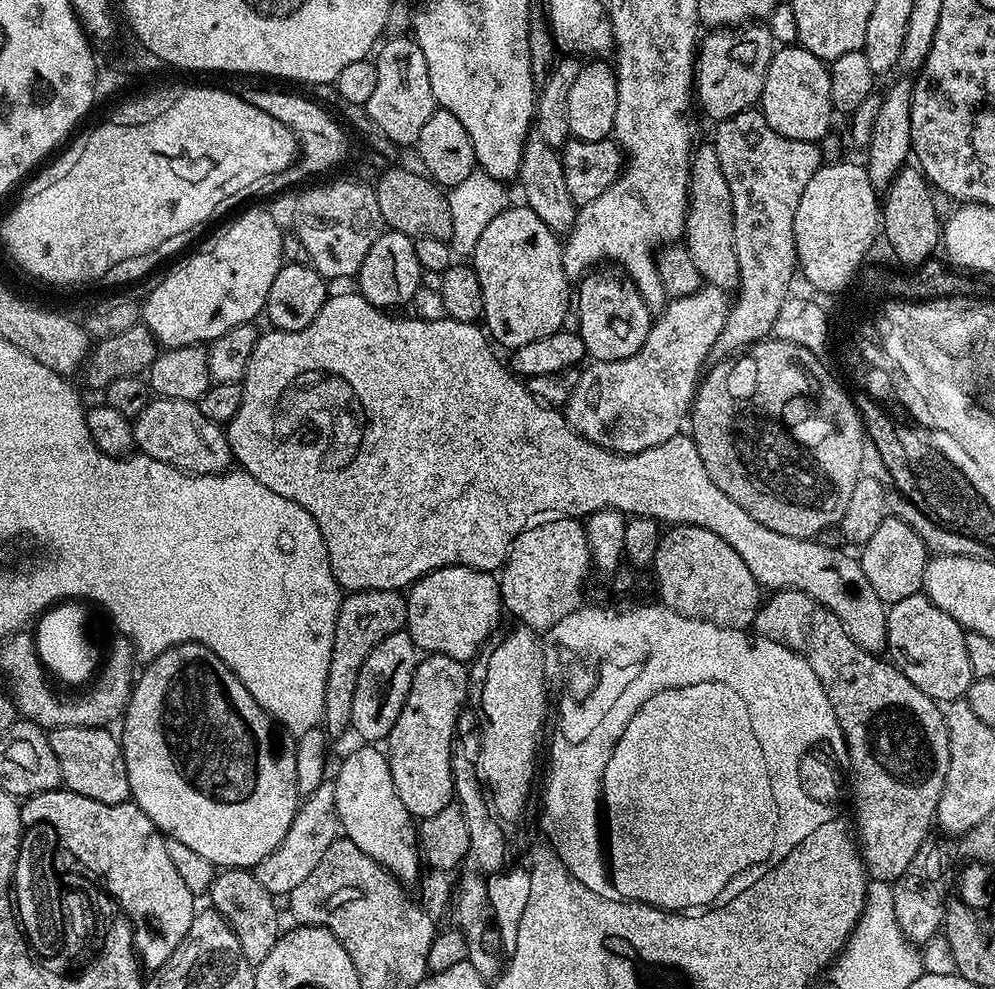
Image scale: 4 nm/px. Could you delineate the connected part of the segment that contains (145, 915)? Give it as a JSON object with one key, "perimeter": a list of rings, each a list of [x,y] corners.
{"perimeter":[[[61,786],[37,796],[27,797],[20,804],[20,819],[28,826],[47,826],[65,853],[77,865],[81,864],[81,869],[87,870],[98,880],[100,876],[101,882],[104,883],[103,891],[108,891],[107,895],[120,903],[121,910],[125,912],[121,913],[132,926],[132,944],[136,948],[141,965],[148,970],[161,968],[170,958],[170,954],[174,954],[182,938],[186,938],[186,930],[190,930],[190,922],[198,911],[198,900],[182,883],[178,870],[174,870],[174,865],[170,863],[170,854],[166,851],[166,837],[154,826],[154,822],[150,822],[147,814],[134,802],[94,802],[94,798],[86,798]]]}

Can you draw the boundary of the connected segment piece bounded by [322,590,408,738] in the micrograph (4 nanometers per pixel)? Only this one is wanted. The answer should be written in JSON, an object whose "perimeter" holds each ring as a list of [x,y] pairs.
{"perimeter":[[[370,590],[345,595],[340,601],[334,646],[330,654],[330,670],[326,670],[326,702],[323,727],[329,737],[336,738],[352,727],[354,689],[362,662],[370,658],[370,650],[390,634],[401,631],[408,623],[408,602],[399,591]]]}

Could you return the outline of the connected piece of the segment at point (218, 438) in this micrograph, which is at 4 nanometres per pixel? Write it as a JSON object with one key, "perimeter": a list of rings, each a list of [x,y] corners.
{"perimeter":[[[149,399],[140,416],[135,417],[132,433],[136,439],[135,447],[143,455],[154,458],[158,462],[166,462],[170,466],[190,472],[194,476],[219,476],[233,467],[232,451],[228,445],[228,433],[221,425],[206,418],[202,414],[199,403],[191,400]]]}

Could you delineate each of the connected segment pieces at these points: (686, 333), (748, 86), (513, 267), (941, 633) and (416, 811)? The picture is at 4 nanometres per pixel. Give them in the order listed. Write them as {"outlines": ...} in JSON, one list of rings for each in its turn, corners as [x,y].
{"outlines":[[[[702,286],[689,296],[677,296],[655,317],[650,334],[646,342],[642,342],[642,350],[638,350],[638,354],[621,360],[589,363],[583,369],[585,372],[575,377],[566,405],[568,425],[590,442],[608,452],[617,452],[619,456],[636,456],[642,450],[650,450],[650,446],[658,446],[681,435],[683,428],[680,427],[683,424],[685,427],[689,419],[702,369],[709,363],[714,342],[718,342],[718,334],[722,334],[722,326],[730,311],[729,297],[727,300],[724,296],[727,296],[725,289],[711,286]]],[[[749,22],[739,26],[725,26],[709,31],[709,36],[699,41],[694,73],[694,96],[701,108],[712,122],[734,118],[748,108],[759,105],[762,86],[766,82],[766,70],[772,61],[774,41],[771,30],[760,22]]],[[[527,206],[519,207],[505,208],[498,218],[494,218],[494,222],[490,222],[490,226],[486,226],[486,230],[482,230],[482,238],[478,238],[478,246],[470,257],[471,267],[475,269],[482,290],[482,320],[487,335],[505,350],[526,346],[526,342],[538,342],[538,338],[561,331],[565,327],[564,319],[568,316],[570,281],[564,272],[561,237],[552,232],[550,226],[546,226],[546,222],[534,214],[534,210]]],[[[923,594],[902,598],[887,605],[887,609],[886,652],[896,669],[931,700],[947,702],[967,697],[974,677],[970,657],[966,655],[966,629],[950,618],[946,610],[938,610],[931,598]]],[[[428,654],[417,663],[414,670],[414,678],[410,686],[410,694],[406,694],[406,702],[402,706],[402,714],[398,714],[398,722],[394,722],[394,726],[390,730],[390,734],[386,738],[386,755],[390,766],[390,775],[394,782],[394,790],[398,792],[398,796],[402,800],[402,805],[406,806],[406,810],[413,818],[425,820],[434,814],[438,814],[438,810],[446,810],[446,806],[453,803],[453,779],[452,779],[452,750],[456,736],[456,723],[460,720],[460,711],[465,710],[466,701],[468,700],[468,677],[469,669],[466,667],[465,661],[455,660],[454,658],[446,658],[446,654]]]]}

